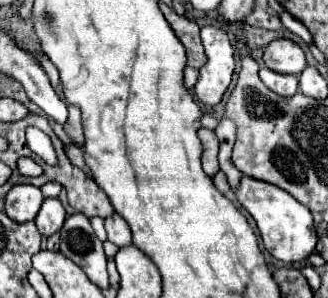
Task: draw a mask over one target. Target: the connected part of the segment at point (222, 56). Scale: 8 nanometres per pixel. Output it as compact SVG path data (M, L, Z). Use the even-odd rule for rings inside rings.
M213 25L201 29L201 43L207 55L207 63L199 69L199 79L193 89L201 103L213 107L221 101L223 93L231 83L235 53L227 33Z

